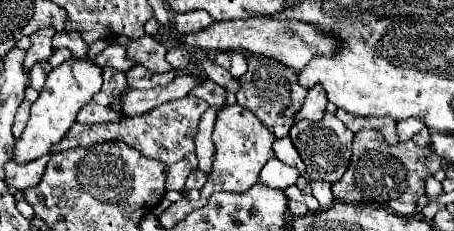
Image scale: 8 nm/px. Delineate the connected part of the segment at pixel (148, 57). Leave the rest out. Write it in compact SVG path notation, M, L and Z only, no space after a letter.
M143 35L139 39L131 39L127 45L127 57L137 63L147 67L151 73L165 73L171 71L173 67L165 61L165 45L155 41L151 35Z

